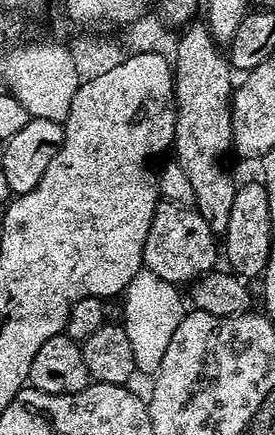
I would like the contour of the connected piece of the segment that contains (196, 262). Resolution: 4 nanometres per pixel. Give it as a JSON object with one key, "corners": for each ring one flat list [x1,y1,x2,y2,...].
{"corners":[[159,202,152,217,152,225,148,225,148,237,144,241,143,268,156,273,156,277,164,277,164,281,169,283,190,285,219,266,220,243,214,239,217,239,216,232,193,207]]}

